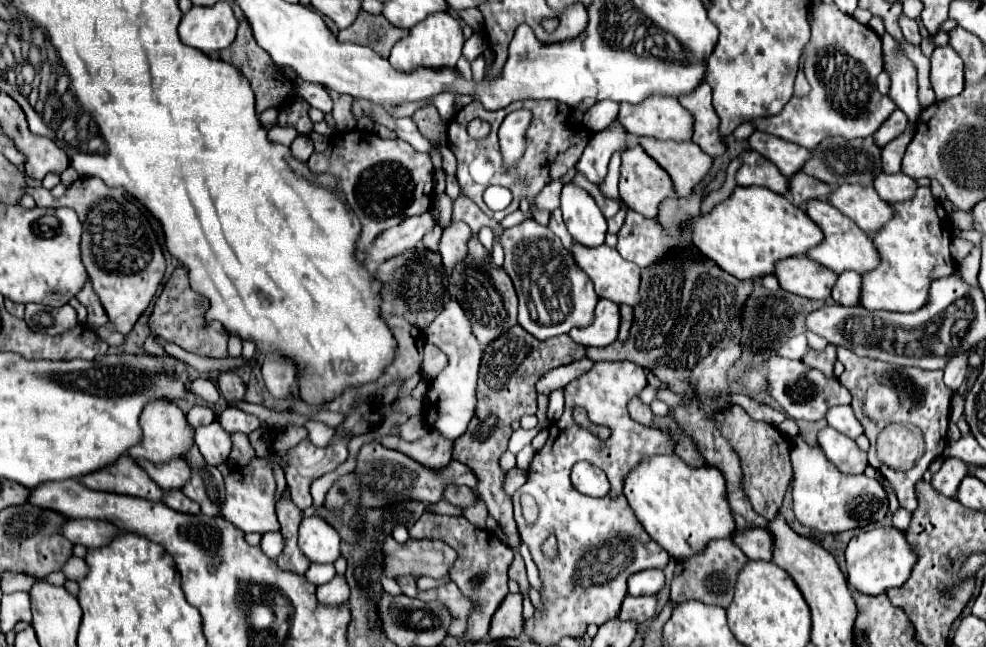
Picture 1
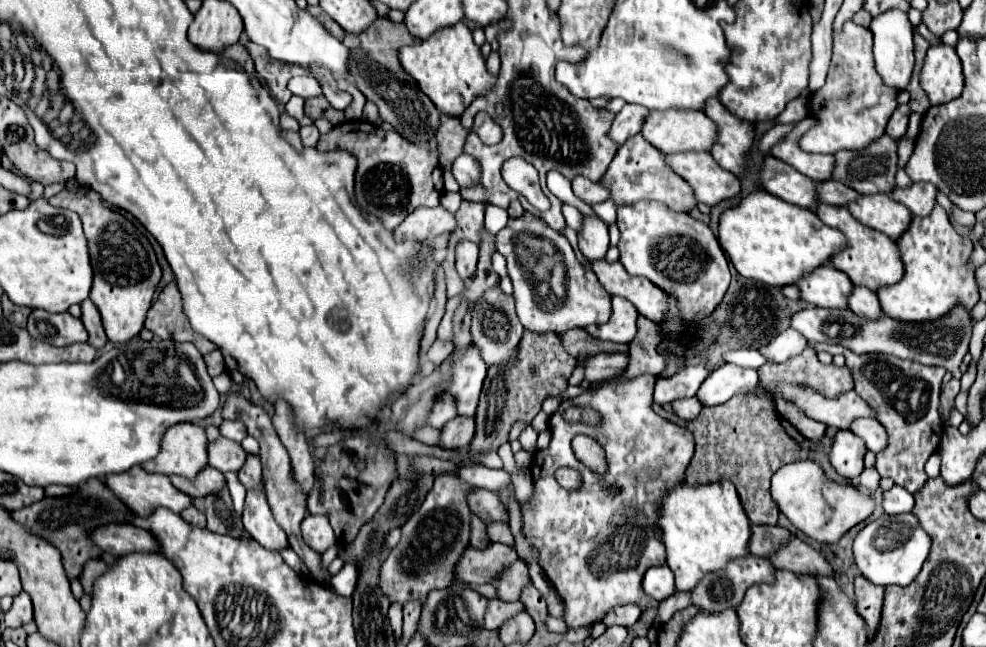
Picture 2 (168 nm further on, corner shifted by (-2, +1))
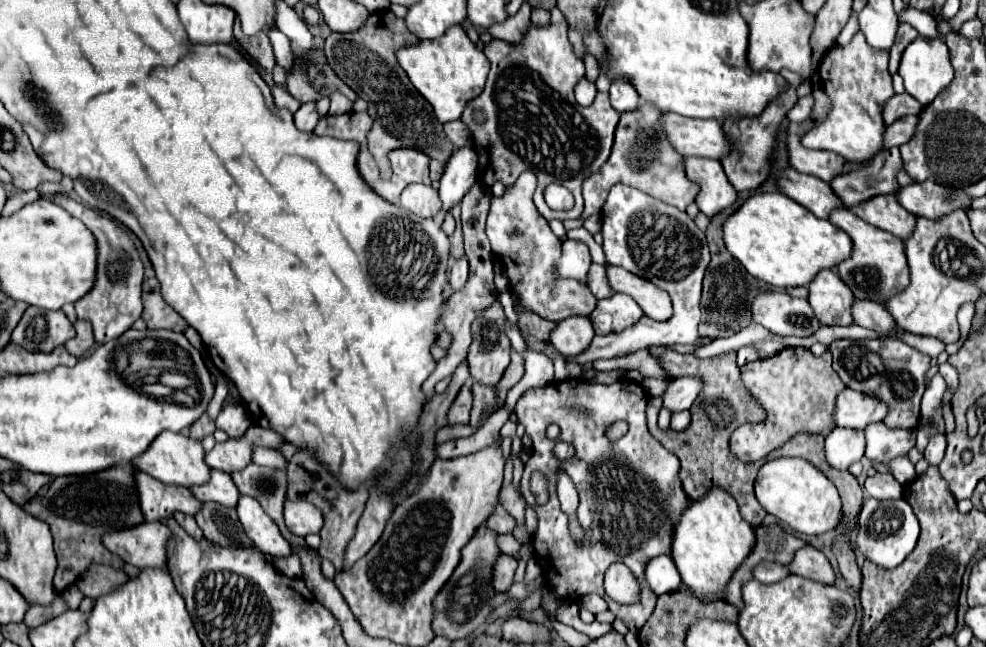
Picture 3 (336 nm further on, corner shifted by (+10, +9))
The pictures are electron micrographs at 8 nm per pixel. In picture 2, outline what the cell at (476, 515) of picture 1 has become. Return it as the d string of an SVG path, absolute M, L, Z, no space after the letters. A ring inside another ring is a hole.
M486 524L486 532L488 532L488 538L492 542L504 542L508 546L514 544L514 538L510 534L508 524Z

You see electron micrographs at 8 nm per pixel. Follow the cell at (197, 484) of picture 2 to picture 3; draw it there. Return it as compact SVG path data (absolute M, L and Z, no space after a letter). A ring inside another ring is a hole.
M212 470L212 478L208 484L192 488L192 494L196 494L200 502L218 502L228 508L236 508L240 498L240 492L236 484L232 482L232 476L218 470Z

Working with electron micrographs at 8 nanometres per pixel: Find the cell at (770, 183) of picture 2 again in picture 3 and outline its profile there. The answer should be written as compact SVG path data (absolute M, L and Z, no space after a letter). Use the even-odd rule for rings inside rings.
M788 168L786 172L782 172L778 184L786 196L790 196L792 200L796 200L804 208L808 208L818 218L826 220L832 210L846 208L842 204L842 200L832 192L828 182L824 182L816 176L800 174L794 168Z

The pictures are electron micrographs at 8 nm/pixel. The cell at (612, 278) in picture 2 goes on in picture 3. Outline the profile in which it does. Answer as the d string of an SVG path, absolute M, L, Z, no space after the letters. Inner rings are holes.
M608 266L606 274L612 290L632 296L648 318L658 322L666 322L668 318L672 318L672 302L666 290L628 270L620 270L618 266Z

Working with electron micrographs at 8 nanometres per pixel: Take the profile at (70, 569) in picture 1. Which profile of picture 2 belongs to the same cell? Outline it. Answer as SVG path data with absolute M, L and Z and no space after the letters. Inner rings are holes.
M100 558L88 560L88 562L84 564L84 570L82 570L82 574L80 574L80 584L82 584L82 588L84 588L86 594L92 592L94 580L96 580L104 570L106 570L106 562L100 560Z

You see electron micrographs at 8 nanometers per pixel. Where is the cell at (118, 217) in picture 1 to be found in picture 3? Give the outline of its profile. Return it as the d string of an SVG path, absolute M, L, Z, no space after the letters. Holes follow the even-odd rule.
M46 196L48 200L58 202L68 214L72 214L74 218L78 218L80 222L84 222L92 234L98 240L98 276L96 276L96 284L94 288L80 300L76 302L76 314L78 320L86 320L92 324L94 328L94 338L96 344L106 344L112 338L118 338L120 334L124 334L142 314L142 274L144 274L144 266L140 262L140 256L134 248L134 242L130 240L130 236L108 216L98 214L96 210L68 198L68 196Z

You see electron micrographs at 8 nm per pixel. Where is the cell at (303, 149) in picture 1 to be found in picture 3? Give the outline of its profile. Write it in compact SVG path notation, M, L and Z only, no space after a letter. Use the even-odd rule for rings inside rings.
M308 102L308 104L302 104L300 110L294 114L294 122L296 122L296 128L302 130L302 132L312 132L318 124L320 116L316 112L316 102Z

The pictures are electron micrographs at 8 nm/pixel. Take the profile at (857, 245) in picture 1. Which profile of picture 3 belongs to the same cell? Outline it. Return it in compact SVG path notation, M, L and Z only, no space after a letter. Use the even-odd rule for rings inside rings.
M834 210L830 214L830 222L842 228L846 234L850 234L854 242L854 252L848 260L840 262L838 274L840 278L848 284L848 288L854 292L858 300L872 300L878 304L886 304L888 298L900 294L908 284L908 264L906 264L906 254L904 254L904 242L890 232L884 232L860 218L856 218L850 210ZM904 270L904 276L900 276Z

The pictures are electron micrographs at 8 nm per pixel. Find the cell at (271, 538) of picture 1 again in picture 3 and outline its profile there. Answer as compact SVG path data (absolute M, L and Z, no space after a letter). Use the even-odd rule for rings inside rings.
M292 554L288 558L274 558L274 566L290 578L300 578L302 576L302 564L300 564L298 554Z

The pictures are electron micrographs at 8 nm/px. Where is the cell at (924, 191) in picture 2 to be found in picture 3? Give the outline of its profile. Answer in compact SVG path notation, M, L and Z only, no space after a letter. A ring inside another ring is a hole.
M932 180L904 186L898 194L898 200L908 212L932 222L938 222L954 210L970 208L970 198L962 188L946 188Z

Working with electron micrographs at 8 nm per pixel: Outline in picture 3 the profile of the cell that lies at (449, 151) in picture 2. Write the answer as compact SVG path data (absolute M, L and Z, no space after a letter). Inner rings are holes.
M454 120L454 122L444 124L444 132L446 132L446 136L452 140L452 144L454 144L456 148L468 146L468 144L472 142L470 130L466 128L466 124L464 124L462 120Z

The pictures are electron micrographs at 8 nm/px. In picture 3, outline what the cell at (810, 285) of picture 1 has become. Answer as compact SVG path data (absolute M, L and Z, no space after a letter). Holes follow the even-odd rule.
M834 270L820 272L818 278L812 280L812 286L808 286L808 290L810 290L808 302L816 318L820 320L820 324L824 326L854 324L854 318L852 318L854 294Z

